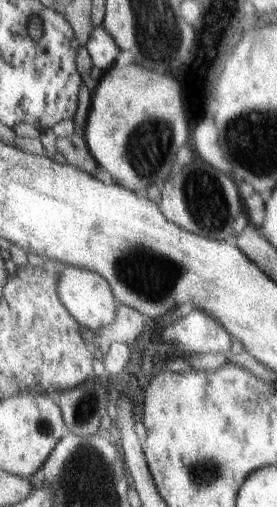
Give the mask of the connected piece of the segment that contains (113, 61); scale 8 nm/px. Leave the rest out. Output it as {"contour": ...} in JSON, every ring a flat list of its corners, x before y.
{"contour":[[104,26,94,29,87,47,88,50,90,50,90,54,92,54,94,64,96,64,103,73,118,64,118,60,120,60,118,56,124,54,121,46,114,40,114,36,112,36]]}

